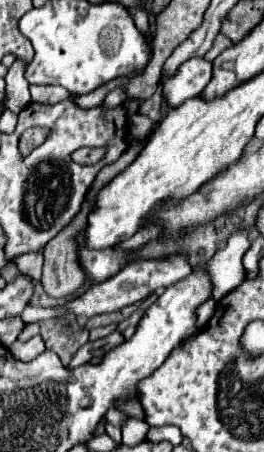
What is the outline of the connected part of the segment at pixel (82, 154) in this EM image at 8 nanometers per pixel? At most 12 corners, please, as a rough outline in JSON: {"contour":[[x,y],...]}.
{"contour":[[79,148],[71,160],[95,164],[105,156],[105,148]]}

